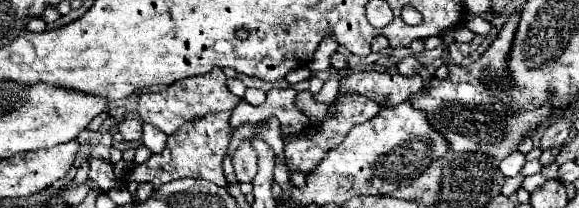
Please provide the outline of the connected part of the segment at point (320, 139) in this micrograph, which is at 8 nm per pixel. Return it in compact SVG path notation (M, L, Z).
M340 95L340 99L338 99L338 111L336 111L336 115L330 121L326 121L322 127L318 127L312 137L300 137L300 139L292 139L292 141L286 143L286 147L284 147L286 165L290 167L290 171L298 169L302 173L312 173L314 167L322 161L322 157L330 149L338 147L342 143L342 139L346 137L346 133L354 125L360 125L360 123L372 119L376 113L378 113L378 105L374 105L370 99L360 97L360 95Z

